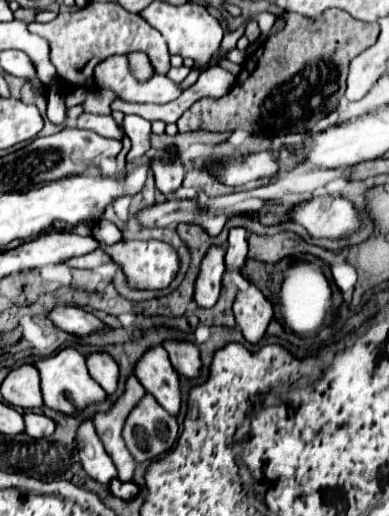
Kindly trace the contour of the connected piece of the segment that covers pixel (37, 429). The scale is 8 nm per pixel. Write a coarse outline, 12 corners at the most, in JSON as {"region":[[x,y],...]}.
{"region":[[24,414],[26,434],[46,438],[54,422],[42,414]]}

